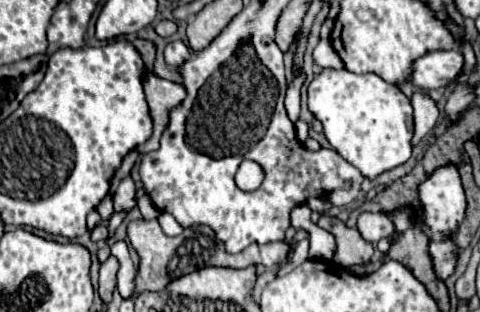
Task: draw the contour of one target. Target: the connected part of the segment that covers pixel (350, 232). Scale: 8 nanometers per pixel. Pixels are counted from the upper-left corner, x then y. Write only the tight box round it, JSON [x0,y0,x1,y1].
[317,213,373,267]

